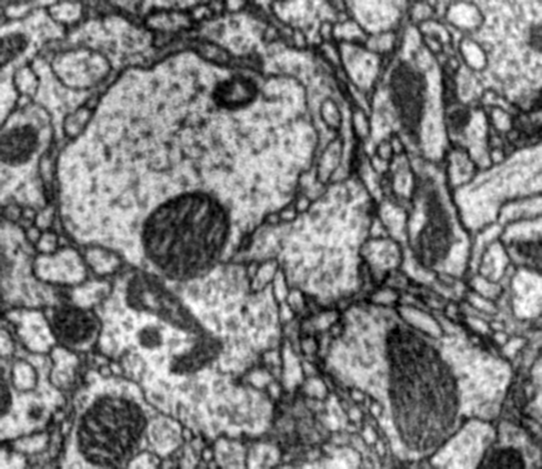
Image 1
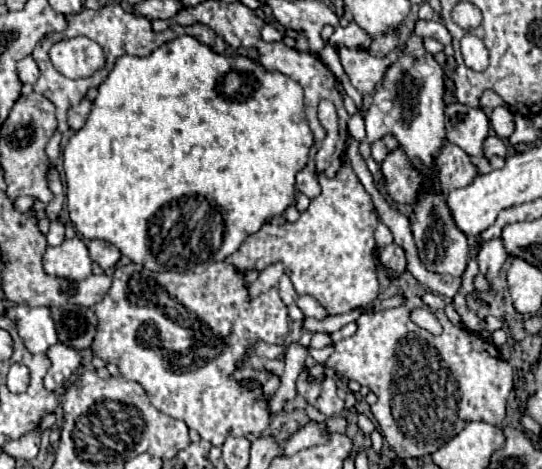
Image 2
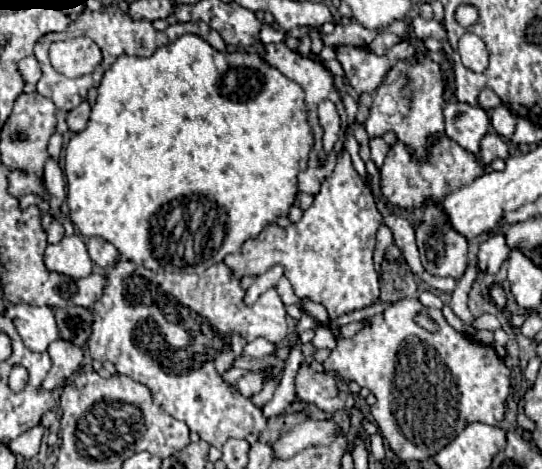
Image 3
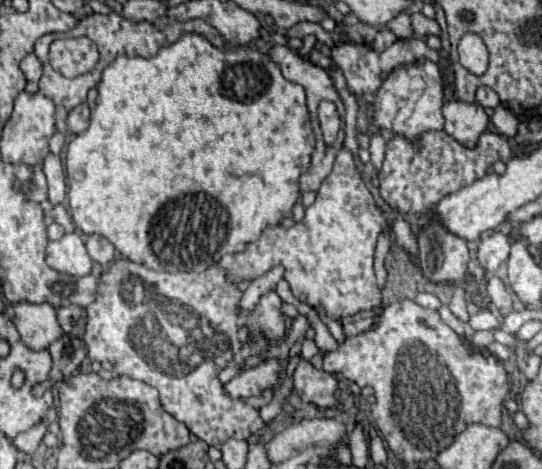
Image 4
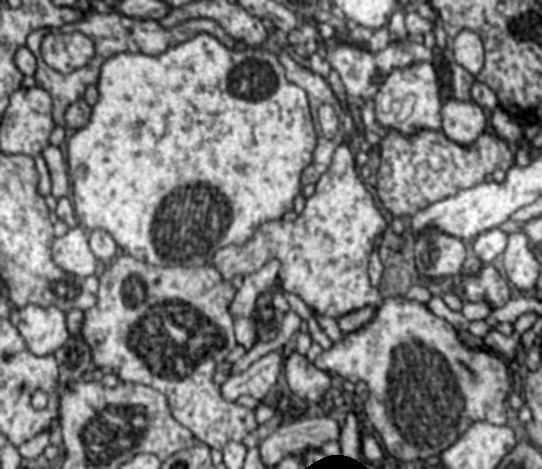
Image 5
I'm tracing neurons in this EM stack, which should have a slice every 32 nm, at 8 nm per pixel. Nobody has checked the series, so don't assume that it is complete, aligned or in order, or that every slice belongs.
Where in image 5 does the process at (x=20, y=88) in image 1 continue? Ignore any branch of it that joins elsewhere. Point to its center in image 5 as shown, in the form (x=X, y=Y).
(x=25, y=61)

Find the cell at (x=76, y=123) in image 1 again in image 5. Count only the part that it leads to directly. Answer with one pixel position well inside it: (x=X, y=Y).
(x=77, y=116)

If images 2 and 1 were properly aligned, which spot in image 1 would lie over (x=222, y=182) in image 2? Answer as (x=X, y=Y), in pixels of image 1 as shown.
(x=224, y=181)

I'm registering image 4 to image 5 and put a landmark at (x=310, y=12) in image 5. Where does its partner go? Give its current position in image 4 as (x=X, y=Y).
(x=310, y=5)

